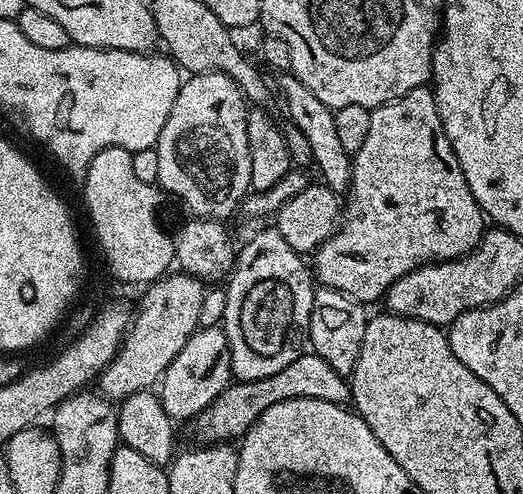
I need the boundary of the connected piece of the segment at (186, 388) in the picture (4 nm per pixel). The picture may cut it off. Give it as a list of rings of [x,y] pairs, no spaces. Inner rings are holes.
[[[222,325],[200,326],[193,336],[177,352],[157,386],[157,395],[165,412],[172,420],[178,418],[194,419],[213,399],[232,381],[231,353],[229,340]]]

